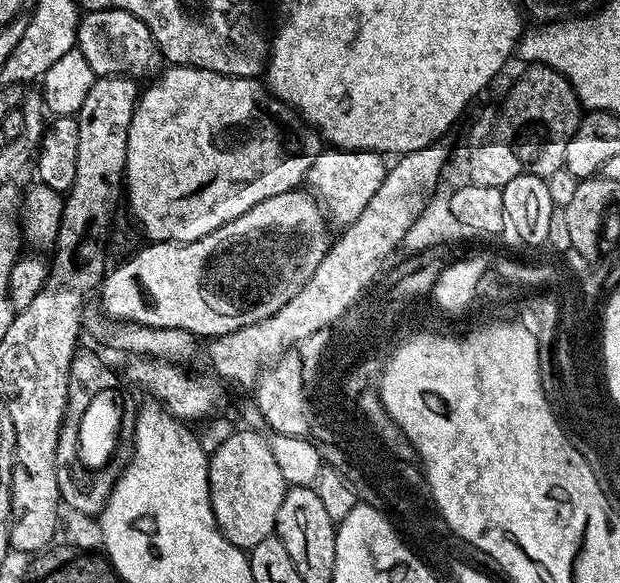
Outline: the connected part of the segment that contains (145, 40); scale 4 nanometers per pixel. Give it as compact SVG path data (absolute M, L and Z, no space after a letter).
M103 8L97 12L85 11L80 17L76 48L80 49L83 57L90 64L90 70L95 77L148 76L147 78L152 78L162 68L160 47L156 45L156 39L144 23L126 10Z

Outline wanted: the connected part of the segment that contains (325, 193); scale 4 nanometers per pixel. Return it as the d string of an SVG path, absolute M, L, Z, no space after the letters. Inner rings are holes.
M331 146L325 149L325 152L317 151L313 155L306 184L330 216L332 211L331 219L336 219L340 226L347 226L354 223L358 214L362 214L362 210L366 210L370 198L378 194L378 186L382 186L389 165L384 164L385 157L379 152L351 152L345 148Z

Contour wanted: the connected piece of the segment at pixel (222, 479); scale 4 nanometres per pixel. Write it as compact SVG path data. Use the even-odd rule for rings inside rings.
M240 430L233 431L230 438L226 438L226 442L222 442L222 446L218 446L218 450L214 450L208 457L208 481L210 482L210 502L214 510L214 518L218 522L220 532L230 541L234 546L250 550L254 546L258 546L258 542L262 542L262 538L273 535L276 531L276 519L278 518L278 510L284 501L284 494L286 491L286 483L282 476L282 472L278 468L277 462L274 460L274 454L271 453L271 446L269 444L269 437L259 436L256 432L240 432Z

